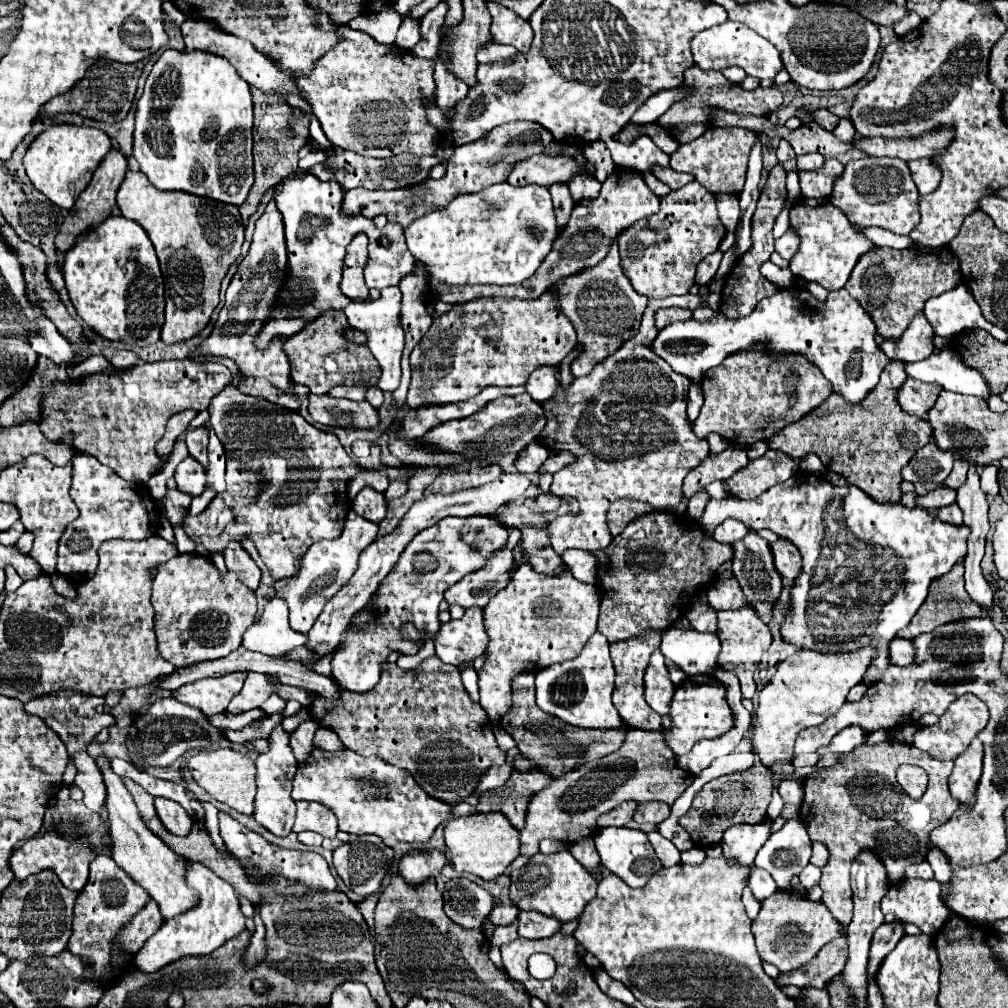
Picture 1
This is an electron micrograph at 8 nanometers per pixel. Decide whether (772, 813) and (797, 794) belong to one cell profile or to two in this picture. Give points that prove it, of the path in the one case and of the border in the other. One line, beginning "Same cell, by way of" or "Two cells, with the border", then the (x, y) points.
Two cells, with the border (783, 780), (779, 785), (779, 795), (781, 795), (781, 797), (783, 798), (783, 803), (785, 804)

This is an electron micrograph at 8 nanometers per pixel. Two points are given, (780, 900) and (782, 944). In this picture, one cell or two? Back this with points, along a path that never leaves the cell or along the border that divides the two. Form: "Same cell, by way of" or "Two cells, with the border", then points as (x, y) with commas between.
Same cell, by way of (782, 915), (779, 931)

